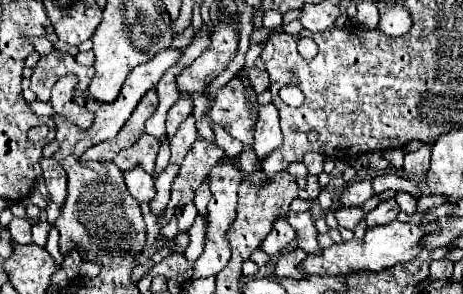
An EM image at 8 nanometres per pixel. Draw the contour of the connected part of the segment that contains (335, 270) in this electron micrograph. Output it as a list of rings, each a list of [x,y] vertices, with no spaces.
[[[389,223],[383,227],[367,227],[363,239],[353,237],[351,241],[333,243],[331,247],[323,249],[319,255],[307,255],[303,263],[299,263],[299,271],[305,275],[337,276],[345,275],[349,271],[365,269],[365,271],[381,271],[395,263],[407,261],[419,253],[419,241],[429,231],[437,231],[437,225],[415,225],[415,223]]]

